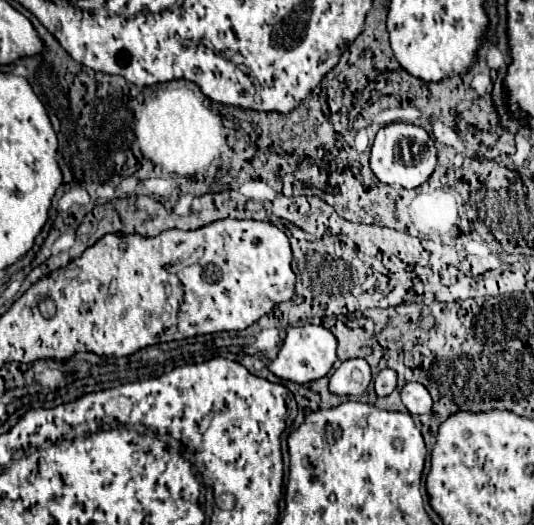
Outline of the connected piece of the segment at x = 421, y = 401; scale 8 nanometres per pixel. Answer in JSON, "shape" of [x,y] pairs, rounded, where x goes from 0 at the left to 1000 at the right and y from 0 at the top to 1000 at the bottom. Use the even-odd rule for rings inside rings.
{"shape":[[[760,730],[753,741],[753,768],[772,790],[794,790],[809,779],[809,756],[787,730]]]}

